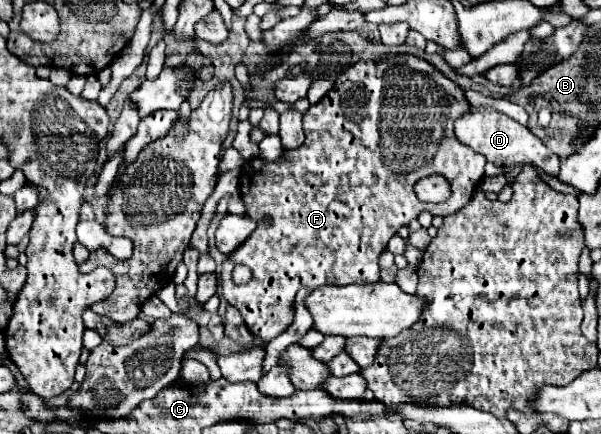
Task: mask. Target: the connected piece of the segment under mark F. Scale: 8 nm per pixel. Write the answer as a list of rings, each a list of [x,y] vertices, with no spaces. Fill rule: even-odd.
[[[389,55],[381,61],[359,61],[351,65],[337,77],[333,89],[303,115],[305,143],[299,149],[283,151],[273,163],[251,159],[243,165],[239,193],[257,229],[247,243],[223,263],[221,279],[223,297],[229,305],[239,309],[255,337],[271,341],[291,325],[293,299],[299,287],[317,289],[321,285],[375,283],[379,279],[379,255],[401,227],[417,219],[421,211],[447,217],[471,201],[483,179],[485,157],[479,157],[473,149],[467,149],[467,145],[459,145],[453,133],[455,119],[467,113],[469,105],[465,99],[449,95],[457,91],[457,95],[461,95],[463,91],[439,71],[429,75],[427,65],[427,61],[413,55]],[[429,175],[441,175],[449,181],[451,197],[447,201],[421,203],[417,199],[413,185]],[[265,217],[271,217],[271,225],[263,225]],[[237,263],[247,265],[253,273],[247,285],[237,285],[231,277],[233,265]]]

